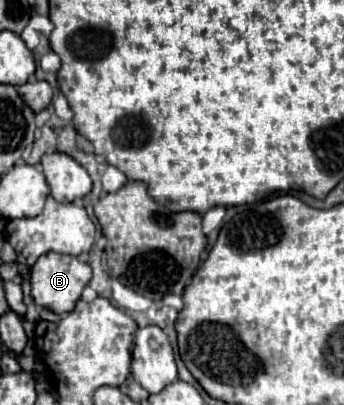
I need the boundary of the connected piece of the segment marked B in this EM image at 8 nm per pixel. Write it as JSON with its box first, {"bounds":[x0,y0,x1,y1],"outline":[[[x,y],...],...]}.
{"bounds":[31,253,91,313],"outline":[[[45,253],[37,259],[37,263],[31,267],[31,295],[37,305],[51,309],[53,313],[71,313],[75,309],[75,303],[81,297],[83,287],[91,279],[91,267],[89,263],[79,261],[73,255],[63,253]]]}

